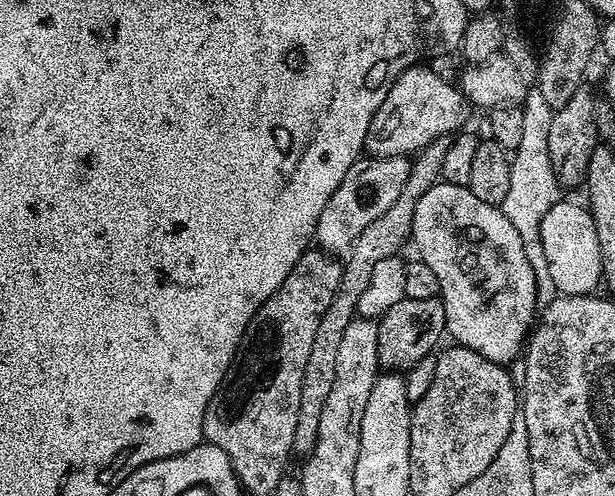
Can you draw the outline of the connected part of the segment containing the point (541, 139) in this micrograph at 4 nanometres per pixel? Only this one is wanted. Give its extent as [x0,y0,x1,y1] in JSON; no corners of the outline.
[500,86,562,308]

